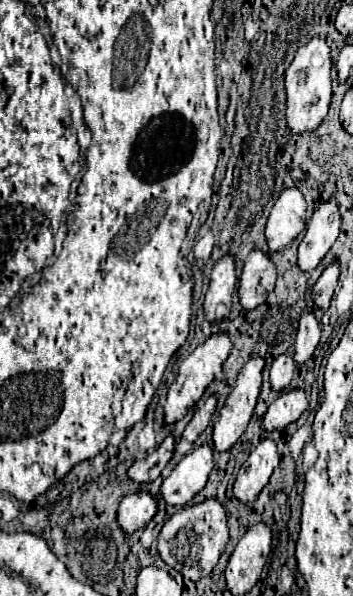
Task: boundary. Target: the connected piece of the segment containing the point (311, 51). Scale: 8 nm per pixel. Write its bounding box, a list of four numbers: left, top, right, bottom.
[285,38,331,132]

